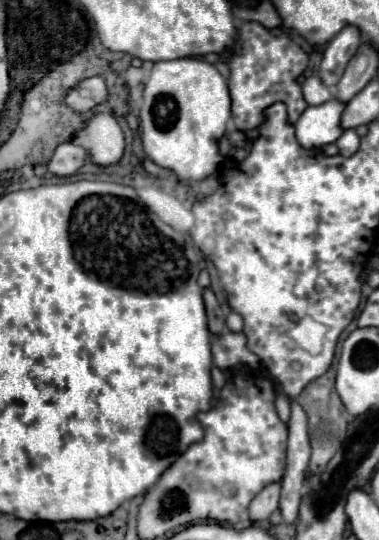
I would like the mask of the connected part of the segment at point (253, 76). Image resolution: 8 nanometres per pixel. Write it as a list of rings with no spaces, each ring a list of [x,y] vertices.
[[[244,22],[240,26],[240,50],[230,58],[230,98],[232,98],[232,120],[238,130],[250,130],[260,126],[262,110],[272,102],[286,102],[290,122],[296,122],[306,110],[306,100],[302,96],[296,78],[308,66],[306,52],[286,34],[274,36],[268,28],[258,22]]]

